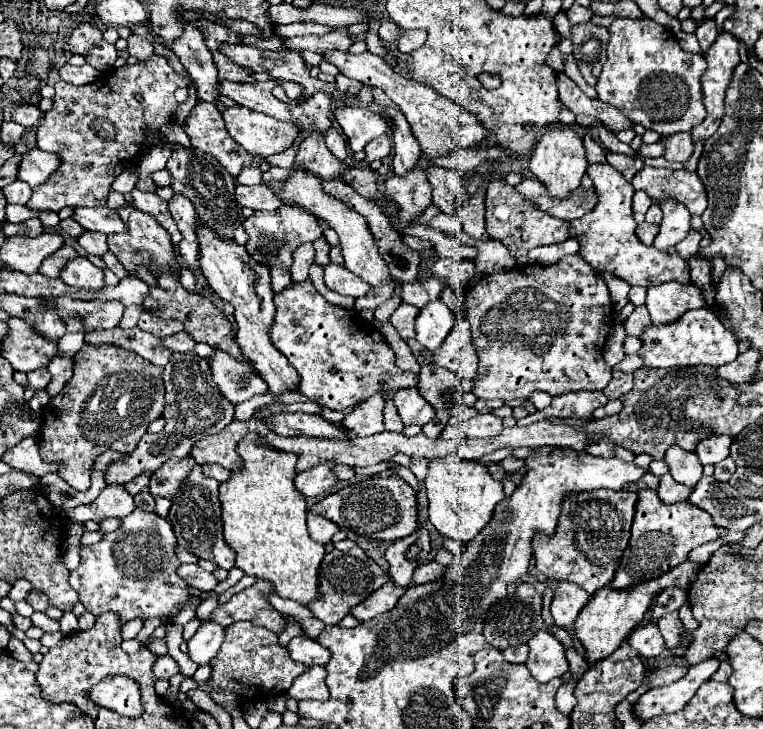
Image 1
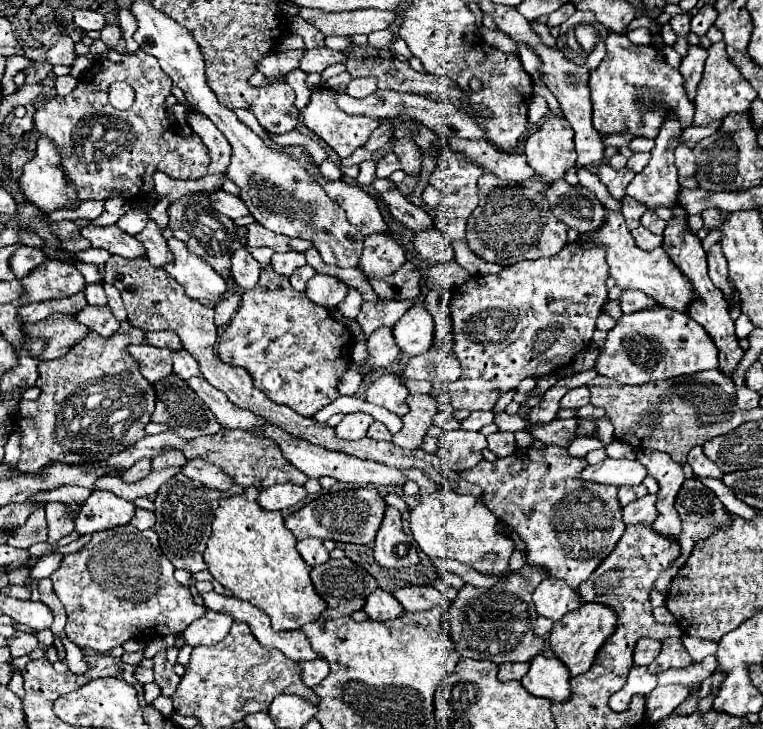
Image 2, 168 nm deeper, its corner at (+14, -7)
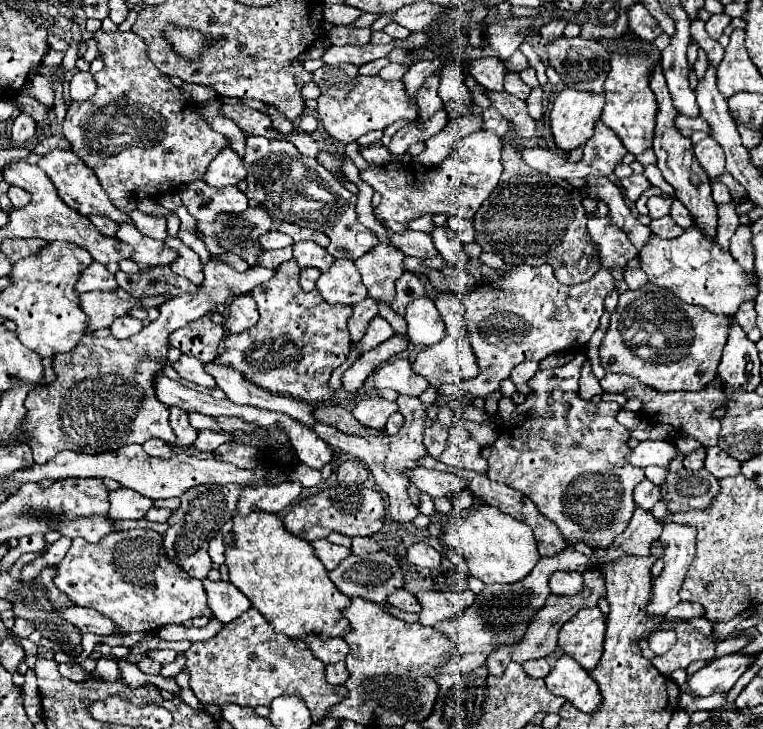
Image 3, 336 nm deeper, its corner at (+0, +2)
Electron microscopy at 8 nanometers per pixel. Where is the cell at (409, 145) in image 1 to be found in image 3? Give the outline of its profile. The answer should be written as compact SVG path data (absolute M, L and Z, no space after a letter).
M434 227L434 231L430 233L434 239L434 245L438 249L438 253L454 267L464 267L470 259L462 247L462 243L458 241L458 237L454 235L454 231L450 227Z

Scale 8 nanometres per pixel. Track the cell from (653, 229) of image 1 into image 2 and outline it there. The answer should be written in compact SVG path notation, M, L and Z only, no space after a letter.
M638 226L636 230L632 230L632 238L636 240L636 246L642 250L654 250L656 246L662 244L662 236L652 234L648 228Z

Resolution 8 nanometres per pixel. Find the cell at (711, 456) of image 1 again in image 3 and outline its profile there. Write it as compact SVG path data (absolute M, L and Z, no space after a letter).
M708 447L704 469L708 469L716 479L724 479L730 475L738 475L740 463L734 457L730 457L728 453L724 453L720 447Z

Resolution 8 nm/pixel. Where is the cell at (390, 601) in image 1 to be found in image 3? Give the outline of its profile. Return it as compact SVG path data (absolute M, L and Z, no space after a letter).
M398 589L398 591L394 591L390 597L388 597L388 603L390 605L394 605L394 607L398 607L398 609L402 609L402 611L410 611L410 613L420 613L420 605L418 605L418 599L412 595L412 593L408 593L406 589Z

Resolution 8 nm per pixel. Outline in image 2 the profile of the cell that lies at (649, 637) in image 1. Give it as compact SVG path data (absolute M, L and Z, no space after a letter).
M642 638L642 642L636 642L634 646L634 664L636 666L648 666L660 652L660 642L652 638Z

